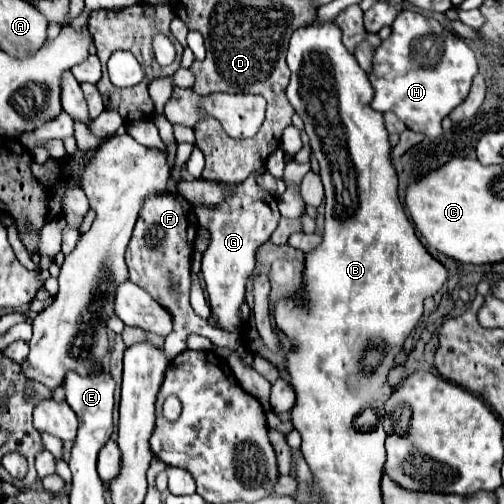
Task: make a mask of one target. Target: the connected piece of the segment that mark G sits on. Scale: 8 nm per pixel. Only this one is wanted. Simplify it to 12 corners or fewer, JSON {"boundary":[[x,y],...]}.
{"boundary":[[255,181],[233,185],[213,209],[203,275],[223,331],[253,277],[255,251],[281,217],[277,197]]}

